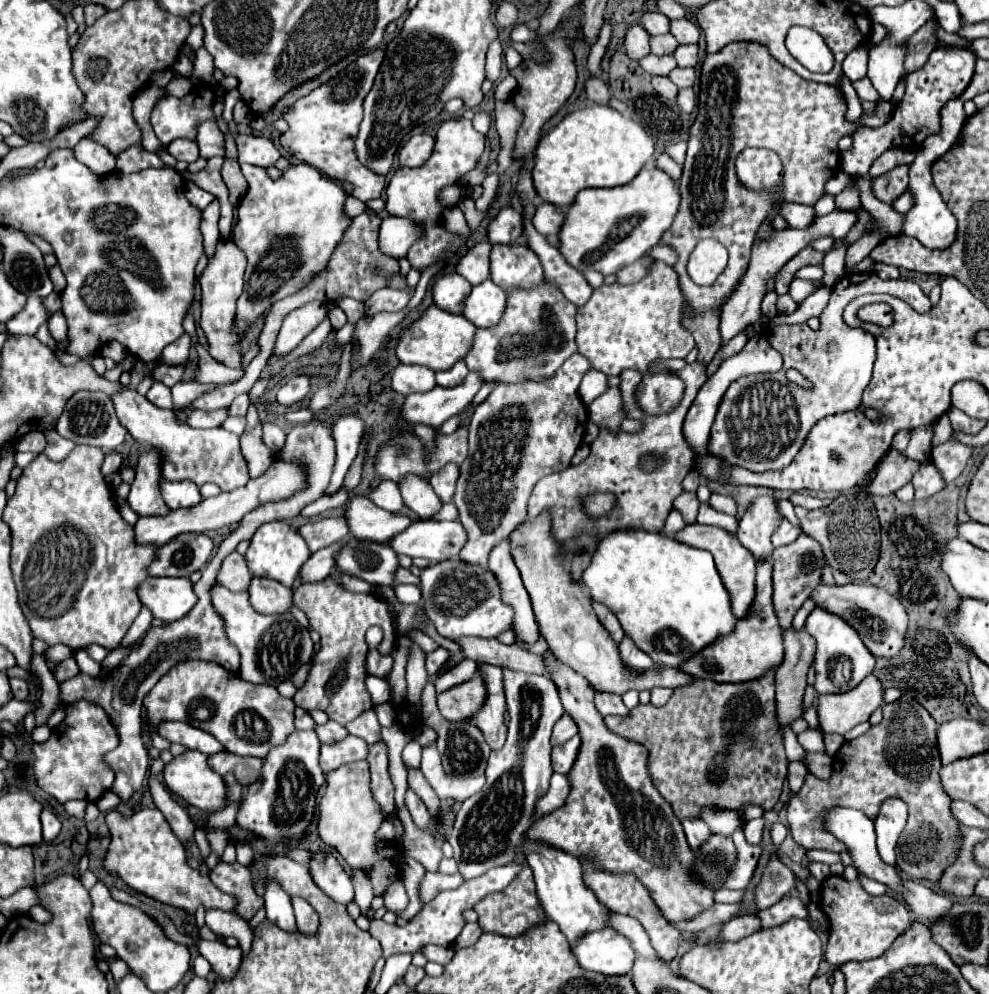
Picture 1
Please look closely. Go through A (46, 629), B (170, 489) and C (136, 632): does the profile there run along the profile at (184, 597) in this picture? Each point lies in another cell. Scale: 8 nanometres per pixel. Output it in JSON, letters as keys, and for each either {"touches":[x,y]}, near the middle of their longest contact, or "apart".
{"A":{"touches":[137,591]},"B":"apart","C":{"touches":[149,609]}}

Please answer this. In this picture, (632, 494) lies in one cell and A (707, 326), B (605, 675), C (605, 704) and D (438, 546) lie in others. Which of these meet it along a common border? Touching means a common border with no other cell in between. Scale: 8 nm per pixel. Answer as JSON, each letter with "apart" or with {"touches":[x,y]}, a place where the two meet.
{"A":{"touches":[701,362]},"B":{"touches":[549,524]},"C":"apart","D":"apart"}

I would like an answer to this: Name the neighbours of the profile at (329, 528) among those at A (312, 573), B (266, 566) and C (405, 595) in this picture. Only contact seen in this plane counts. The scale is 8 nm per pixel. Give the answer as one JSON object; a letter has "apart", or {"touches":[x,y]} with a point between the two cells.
{"A":{"touches":[327,545]},"B":{"touches":[305,540]},"C":"apart"}

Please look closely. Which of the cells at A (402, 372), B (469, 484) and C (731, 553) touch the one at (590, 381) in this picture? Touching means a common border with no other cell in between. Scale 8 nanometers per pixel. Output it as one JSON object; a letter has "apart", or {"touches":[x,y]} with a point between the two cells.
{"A":"apart","B":{"touches":[579,386]},"C":"apart"}

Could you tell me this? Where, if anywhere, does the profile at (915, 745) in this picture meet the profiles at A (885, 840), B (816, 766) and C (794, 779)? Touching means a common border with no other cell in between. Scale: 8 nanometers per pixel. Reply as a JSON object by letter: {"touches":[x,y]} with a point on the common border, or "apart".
{"A":{"touches":[904,825]},"B":{"touches":[823,778]},"C":{"touches":[801,786]}}

